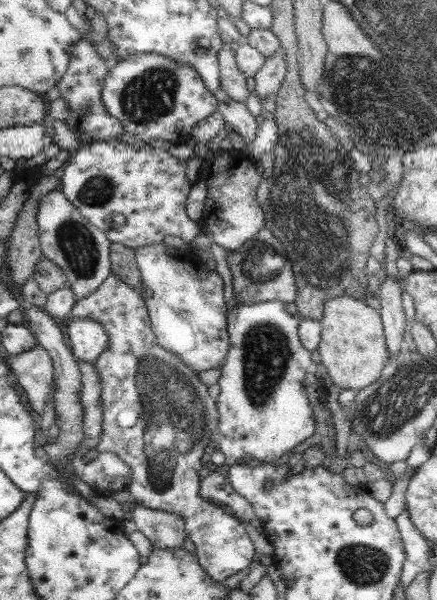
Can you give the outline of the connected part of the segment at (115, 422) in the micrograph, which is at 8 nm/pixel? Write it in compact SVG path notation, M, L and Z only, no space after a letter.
M112 272L93 293L75 303L69 317L92 319L100 323L110 337L108 348L93 362L102 383L103 431L97 450L118 455L130 467L131 481L127 490L132 501L146 508L179 514L185 520L186 536L196 546L199 565L215 581L222 582L248 568L256 550L244 525L226 505L215 505L199 495L201 479L198 470L203 466L202 457L210 439L217 433L219 419L215 400L208 394L208 386L178 356L162 349L152 330L145 300Z

